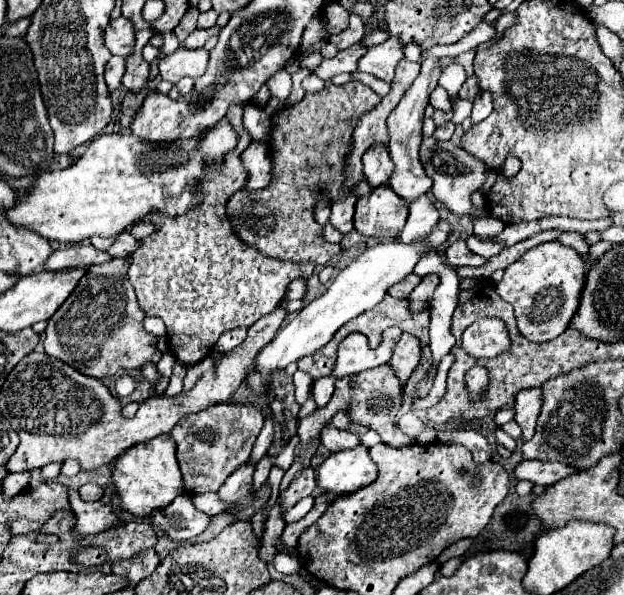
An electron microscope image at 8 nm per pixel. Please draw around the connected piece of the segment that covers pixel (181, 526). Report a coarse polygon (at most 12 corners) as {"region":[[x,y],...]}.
{"region":[[187,493],[153,511],[149,525],[187,541],[209,523]]}

